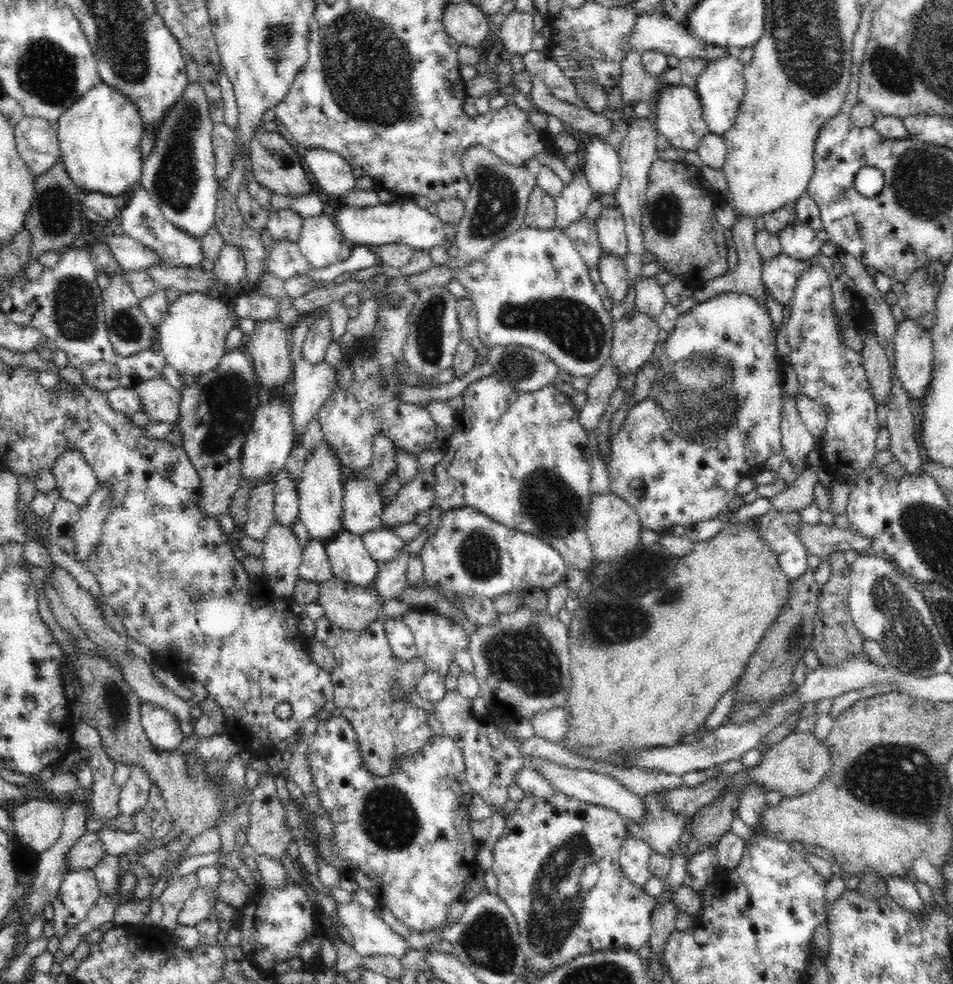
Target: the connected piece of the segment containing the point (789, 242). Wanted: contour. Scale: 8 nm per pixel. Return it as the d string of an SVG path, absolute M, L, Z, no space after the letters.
M796 222L786 225L780 230L778 237L784 253L794 259L806 260L816 256L824 243L816 237L816 233L807 224Z

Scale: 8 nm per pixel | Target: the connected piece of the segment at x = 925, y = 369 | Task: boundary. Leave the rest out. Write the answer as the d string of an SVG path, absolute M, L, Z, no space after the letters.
M904 319L897 324L894 340L896 375L909 397L920 399L922 403L932 380L932 344L929 332L915 320Z

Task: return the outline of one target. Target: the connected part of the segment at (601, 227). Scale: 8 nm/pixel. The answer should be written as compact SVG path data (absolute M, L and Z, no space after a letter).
M605 206L600 214L595 220L595 225L602 252L608 255L618 255L625 262L627 236L621 206Z

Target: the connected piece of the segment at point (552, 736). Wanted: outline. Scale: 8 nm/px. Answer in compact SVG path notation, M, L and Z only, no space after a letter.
M556 707L544 712L537 712L530 719L530 724L533 726L536 736L550 740L550 742L558 742L568 732L568 716L570 716L570 711L566 707Z

